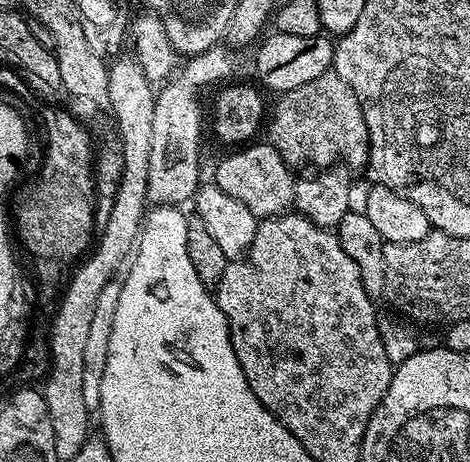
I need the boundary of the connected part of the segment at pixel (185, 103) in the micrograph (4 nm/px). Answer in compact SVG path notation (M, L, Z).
M220 45L218 47L211 47L205 53L200 55L190 56L186 60L187 63L178 68L177 74L170 81L164 82L162 84L161 90L155 96L155 104L153 105L153 138L152 138L152 148L149 152L149 185L147 186L147 197L152 204L155 205L183 205L183 202L194 200L196 191L199 190L201 186L201 180L199 180L199 150L203 147L203 107L199 104L199 87L211 87L214 83L222 84L224 81L222 79L227 79L231 75L231 70L235 67L235 59L230 55L232 52L228 50L226 46Z

